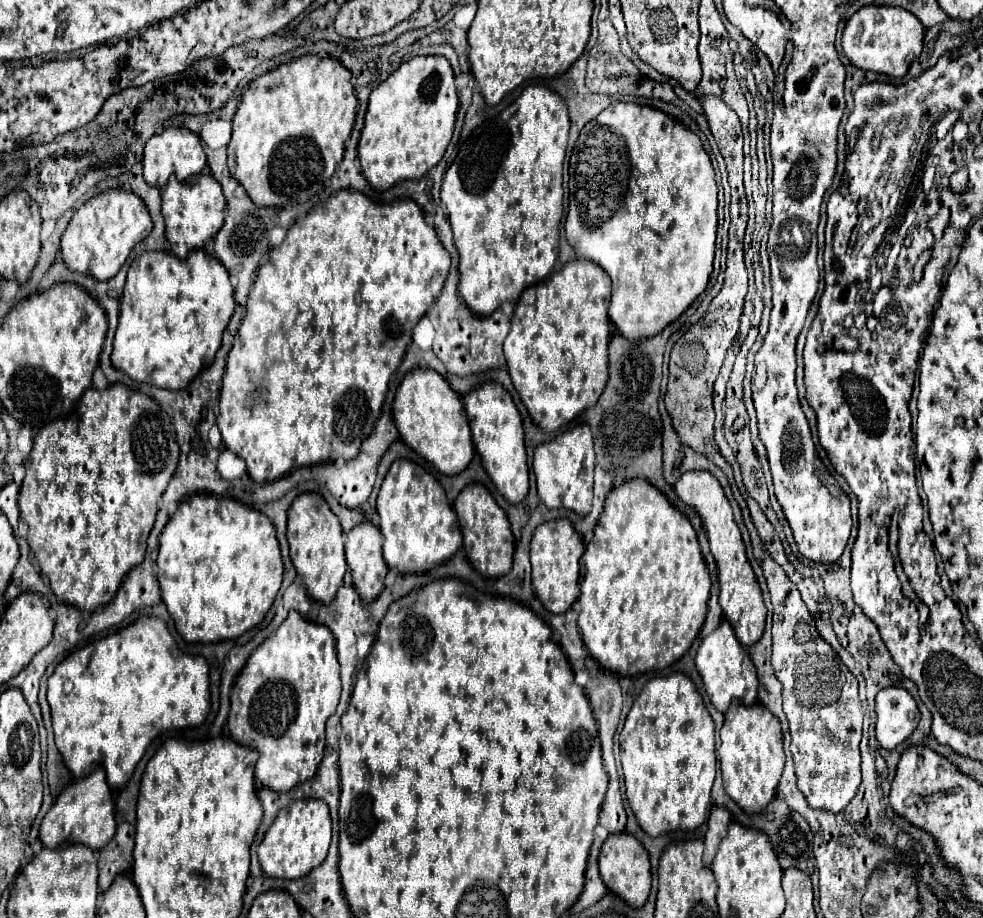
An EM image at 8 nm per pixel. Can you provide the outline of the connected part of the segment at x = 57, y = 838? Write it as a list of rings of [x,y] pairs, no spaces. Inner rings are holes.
[[[104,768],[94,770],[84,780],[78,780],[62,790],[62,794],[56,798],[54,806],[46,812],[42,824],[40,824],[40,842],[46,848],[58,848],[62,844],[84,844],[92,850],[104,848],[108,840],[112,840],[116,832],[116,820],[114,820],[114,804],[112,804],[112,792],[104,776]]]

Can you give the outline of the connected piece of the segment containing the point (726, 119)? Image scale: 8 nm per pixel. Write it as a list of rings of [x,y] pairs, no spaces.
[[[702,102],[702,108],[708,116],[710,132],[718,142],[718,148],[726,160],[728,174],[742,176],[742,130],[740,118],[724,102]]]

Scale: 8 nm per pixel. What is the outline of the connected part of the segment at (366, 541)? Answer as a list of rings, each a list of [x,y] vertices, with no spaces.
[[[362,522],[346,534],[346,562],[362,604],[370,604],[384,588],[388,566],[382,560],[382,532]]]

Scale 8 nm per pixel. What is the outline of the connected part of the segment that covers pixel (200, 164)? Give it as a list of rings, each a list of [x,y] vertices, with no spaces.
[[[166,128],[162,134],[156,134],[146,142],[142,164],[144,164],[144,180],[150,186],[164,188],[170,176],[176,176],[178,180],[186,180],[192,174],[200,174],[206,166],[206,154],[200,138],[194,132],[186,128]]]

